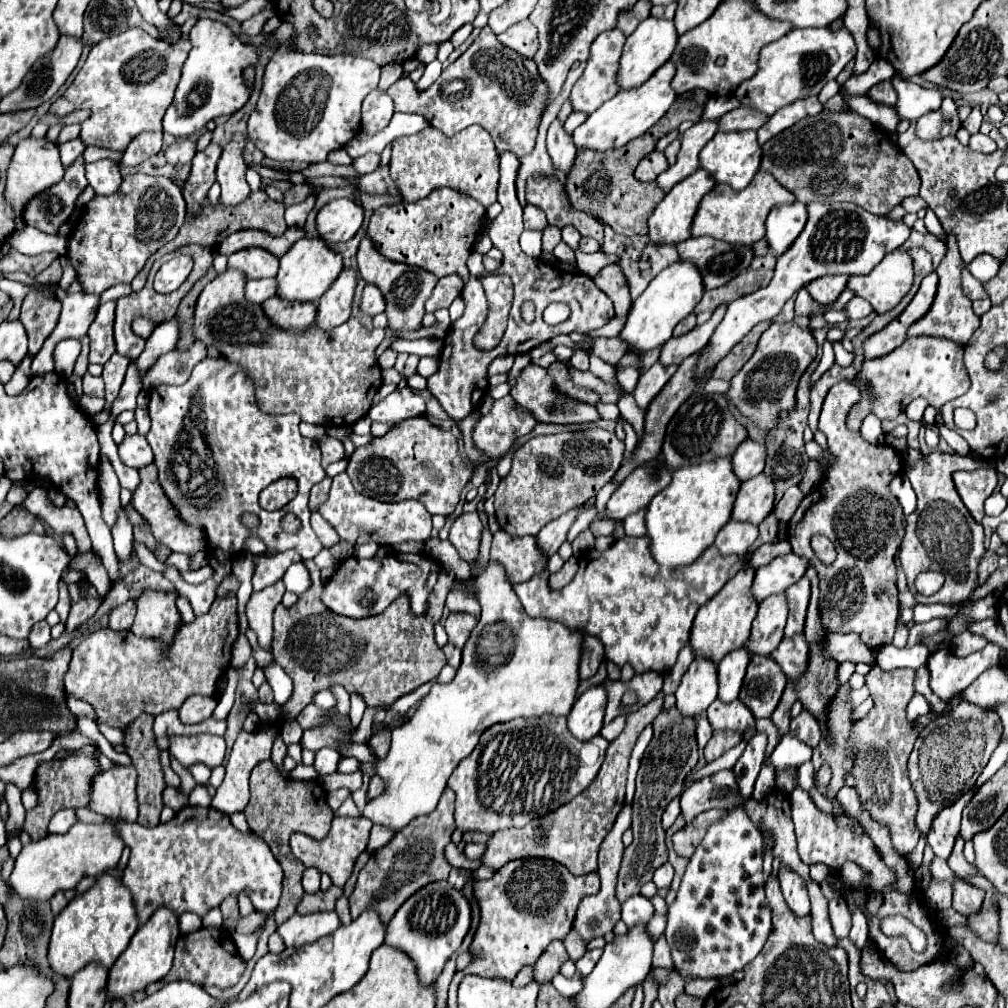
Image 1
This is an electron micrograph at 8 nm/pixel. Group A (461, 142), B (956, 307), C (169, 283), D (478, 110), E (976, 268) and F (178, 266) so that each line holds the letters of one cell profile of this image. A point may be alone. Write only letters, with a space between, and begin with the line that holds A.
A
B
C F
D
E

